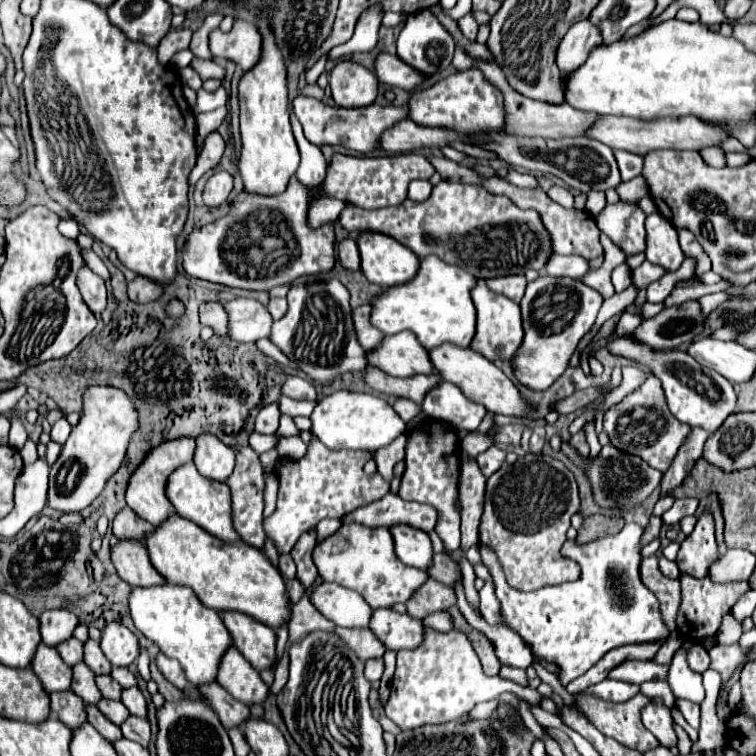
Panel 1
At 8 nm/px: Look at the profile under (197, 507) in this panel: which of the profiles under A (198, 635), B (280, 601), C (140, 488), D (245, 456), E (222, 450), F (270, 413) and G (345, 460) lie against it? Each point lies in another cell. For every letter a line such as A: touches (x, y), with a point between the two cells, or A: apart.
A: apart
B: touches (204, 529)
C: touches (167, 480)
D: touches (231, 511)
E: touches (206, 476)
F: apart
G: apart

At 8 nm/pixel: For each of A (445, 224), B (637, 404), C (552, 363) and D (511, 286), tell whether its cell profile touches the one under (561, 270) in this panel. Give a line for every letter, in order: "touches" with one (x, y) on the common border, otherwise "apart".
A: touches (546, 263)
B: apart
C: touches (561, 276)
D: apart

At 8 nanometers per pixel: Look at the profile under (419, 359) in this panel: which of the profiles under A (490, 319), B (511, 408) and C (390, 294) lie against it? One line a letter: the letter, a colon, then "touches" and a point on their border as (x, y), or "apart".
A: apart
B: touches (431, 362)
C: touches (413, 334)

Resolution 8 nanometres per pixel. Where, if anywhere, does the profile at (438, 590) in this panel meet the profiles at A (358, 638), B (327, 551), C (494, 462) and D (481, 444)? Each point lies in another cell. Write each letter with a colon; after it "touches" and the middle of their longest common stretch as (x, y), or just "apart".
A: apart
B: touches (417, 589)
C: apart
D: apart

